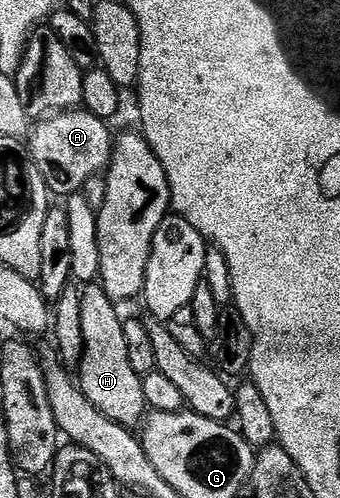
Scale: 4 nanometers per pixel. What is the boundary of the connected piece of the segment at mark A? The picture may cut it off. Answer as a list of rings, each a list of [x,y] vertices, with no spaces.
[[[85,109],[72,111],[59,111],[56,115],[48,115],[39,118],[30,128],[28,136],[28,150],[34,158],[34,163],[40,169],[46,186],[55,196],[69,197],[79,194],[88,177],[102,175],[110,166],[111,155],[114,152],[115,136],[110,135],[107,120],[96,117],[92,112]]]

